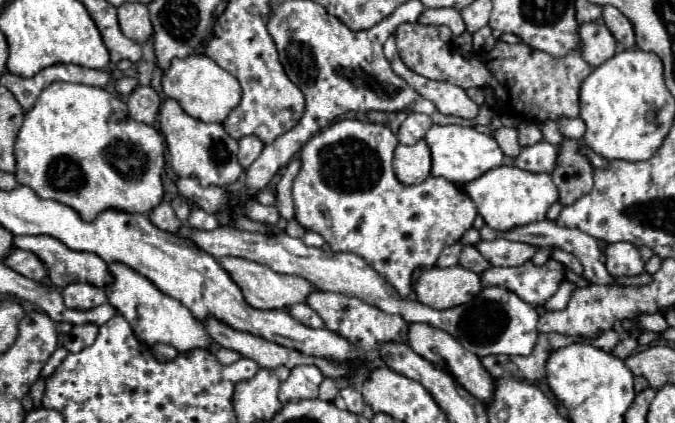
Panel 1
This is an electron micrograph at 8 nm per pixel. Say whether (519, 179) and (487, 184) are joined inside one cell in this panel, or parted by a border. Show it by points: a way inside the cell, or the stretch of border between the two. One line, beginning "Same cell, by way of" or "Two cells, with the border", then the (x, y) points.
Same cell, by way of (503, 181)

